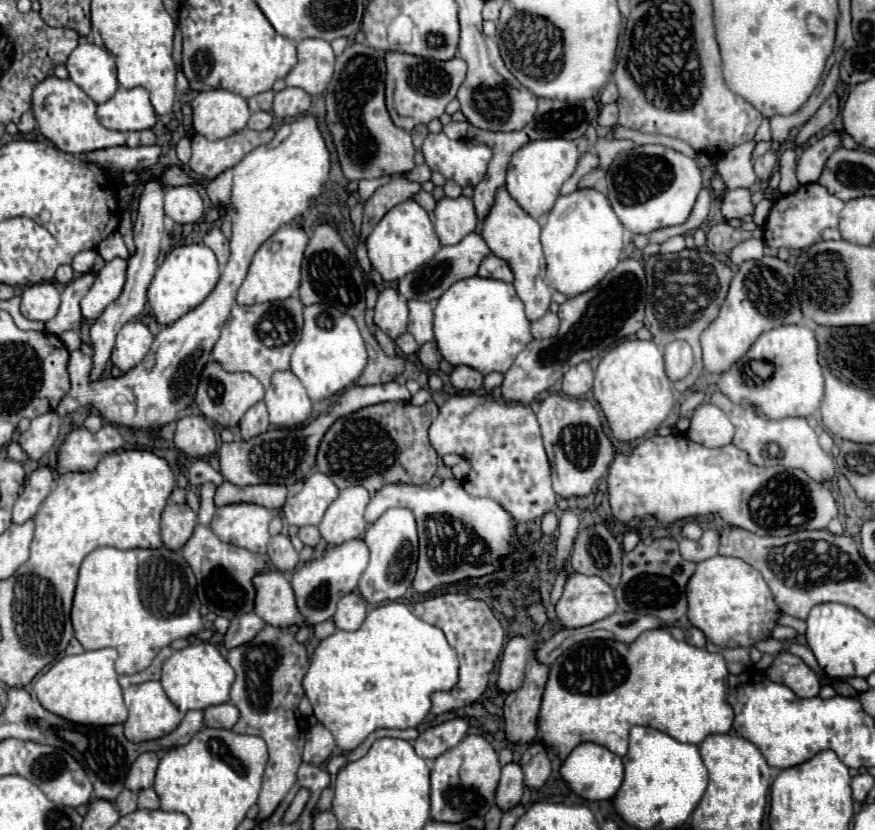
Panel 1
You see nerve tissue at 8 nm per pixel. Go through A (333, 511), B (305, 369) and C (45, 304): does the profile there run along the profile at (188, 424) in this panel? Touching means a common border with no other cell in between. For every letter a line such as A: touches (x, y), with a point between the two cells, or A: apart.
A: apart
B: apart
C: apart

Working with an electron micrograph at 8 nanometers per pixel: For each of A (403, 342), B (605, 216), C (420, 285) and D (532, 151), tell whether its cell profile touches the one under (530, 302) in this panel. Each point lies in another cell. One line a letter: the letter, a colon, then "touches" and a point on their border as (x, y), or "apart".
A: apart
B: touches (544, 259)
C: touches (485, 241)
D: touches (521, 206)

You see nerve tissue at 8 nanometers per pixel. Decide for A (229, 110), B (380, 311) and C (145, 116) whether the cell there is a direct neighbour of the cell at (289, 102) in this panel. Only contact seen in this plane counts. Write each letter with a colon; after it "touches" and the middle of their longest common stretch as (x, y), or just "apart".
A: apart
B: apart
C: apart

